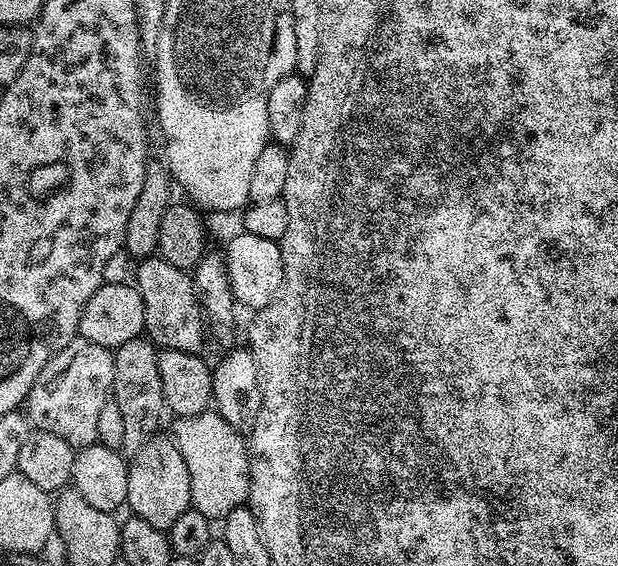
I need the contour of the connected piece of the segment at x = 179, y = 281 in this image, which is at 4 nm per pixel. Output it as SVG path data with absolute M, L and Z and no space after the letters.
M144 257L134 266L133 284L139 289L144 303L144 329L152 345L160 350L199 353L205 341L205 318L199 295L195 292L192 274L186 269L173 267L163 257Z

